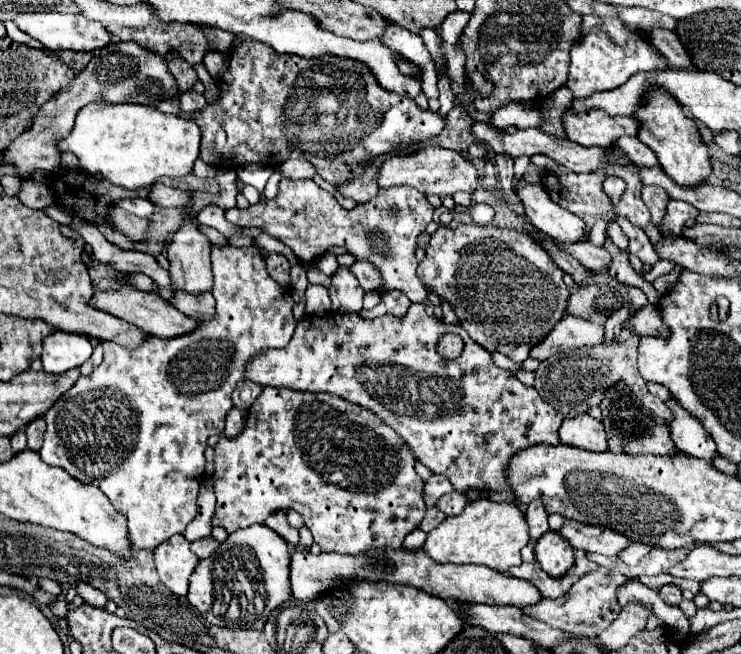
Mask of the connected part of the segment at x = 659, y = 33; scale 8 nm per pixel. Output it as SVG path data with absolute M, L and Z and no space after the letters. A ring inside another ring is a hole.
M653 28L649 32L651 36L651 42L663 52L663 56L675 66L675 68L681 68L681 70L687 70L691 66L691 58L687 58L687 52L683 50L681 42L679 42L679 36L667 28Z

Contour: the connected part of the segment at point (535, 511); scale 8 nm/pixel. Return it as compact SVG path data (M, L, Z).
M533 500L529 506L527 506L527 524L529 524L529 532L531 532L531 538L533 540L539 540L541 534L545 534L549 530L549 514L543 506L541 500Z

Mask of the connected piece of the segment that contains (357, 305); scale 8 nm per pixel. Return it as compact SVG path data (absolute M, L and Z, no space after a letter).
M339 266L339 270L331 276L333 284L329 288L331 304L335 312L359 312L363 308L363 294L365 290L353 276L353 272L347 266Z

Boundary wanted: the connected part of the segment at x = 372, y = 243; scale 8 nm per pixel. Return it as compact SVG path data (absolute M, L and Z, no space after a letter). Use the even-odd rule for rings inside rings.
M283 178L279 182L279 194L275 198L267 199L266 202L259 202L255 206L249 206L247 210L231 208L225 212L225 218L227 218L227 222L241 226L241 228L259 226L261 230L265 230L267 234L271 234L273 238L277 238L285 246L289 246L301 262L313 262L313 260L317 262L331 246L343 246L349 254L355 254L357 260L365 260L365 262L371 262L373 266L377 266L377 270L381 272L381 278L383 278L381 292L397 288L397 290L405 292L411 302L425 302L427 300L427 290L421 284L421 280L417 278L415 250L417 250L417 236L421 232L425 232L427 224L433 218L433 206L415 188L409 188L409 186L387 188L387 190L381 190L377 198L373 198L365 204L357 204L353 210L345 210L339 206L339 202L329 192L319 188L313 180Z

